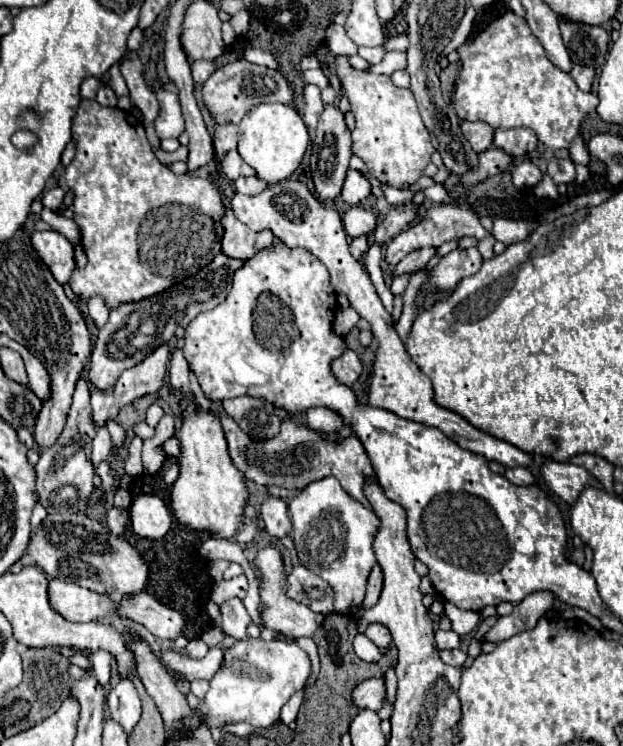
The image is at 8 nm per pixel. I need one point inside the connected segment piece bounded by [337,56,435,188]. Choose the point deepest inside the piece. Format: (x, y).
(389, 136)

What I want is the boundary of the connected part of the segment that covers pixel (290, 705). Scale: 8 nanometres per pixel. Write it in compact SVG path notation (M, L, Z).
M299 690L281 710L281 722L283 724L291 724L295 718L297 718L297 712L301 708L301 702L303 702L303 690Z

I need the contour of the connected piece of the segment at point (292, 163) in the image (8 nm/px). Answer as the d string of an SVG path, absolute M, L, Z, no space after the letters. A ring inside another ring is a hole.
M259 104L245 114L239 124L239 154L267 184L281 182L289 178L301 164L307 144L307 126L293 106L285 104Z

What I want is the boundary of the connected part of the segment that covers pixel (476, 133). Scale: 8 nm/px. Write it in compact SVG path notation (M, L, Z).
M465 120L465 122L461 122L461 130L463 130L463 136L471 142L475 152L483 152L493 146L493 132L495 130L487 122Z

